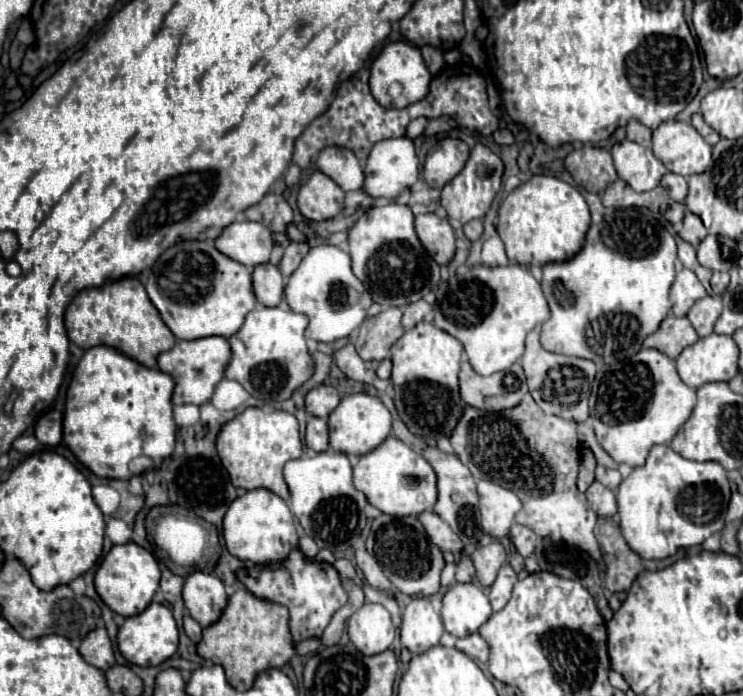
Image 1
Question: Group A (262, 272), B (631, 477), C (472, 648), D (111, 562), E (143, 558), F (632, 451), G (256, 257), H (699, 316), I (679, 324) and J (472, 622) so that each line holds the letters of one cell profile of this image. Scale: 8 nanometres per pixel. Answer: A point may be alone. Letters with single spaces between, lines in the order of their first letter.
A
B
C
D E
F
G
H
I
J

